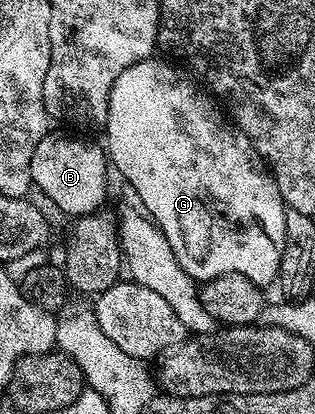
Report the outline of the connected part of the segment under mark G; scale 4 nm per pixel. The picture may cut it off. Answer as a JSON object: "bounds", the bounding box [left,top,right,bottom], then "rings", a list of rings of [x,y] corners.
{"bounds":[105,58,288,285],"rings":[[[159,58],[143,59],[137,65],[129,65],[129,69],[125,69],[125,73],[121,73],[121,77],[117,77],[117,81],[113,81],[113,89],[109,93],[109,113],[107,114],[105,128],[105,134],[107,134],[105,154],[110,166],[114,170],[116,167],[127,178],[128,185],[139,194],[140,201],[138,200],[138,202],[146,208],[150,218],[158,223],[160,229],[165,233],[181,269],[185,269],[185,273],[189,273],[192,279],[206,281],[229,273],[241,273],[245,277],[249,277],[249,281],[254,283],[260,285],[274,284],[279,278],[281,253],[285,249],[285,217],[288,212],[288,208],[285,206],[281,193],[275,184],[274,175],[271,174],[266,162],[249,141],[249,137],[245,137],[245,133],[240,127],[235,126],[234,122],[220,110],[216,100],[190,74],[187,74],[188,76],[182,75],[174,67],[174,65],[176,66],[174,62],[168,61],[166,58],[163,58],[164,60]]]}

